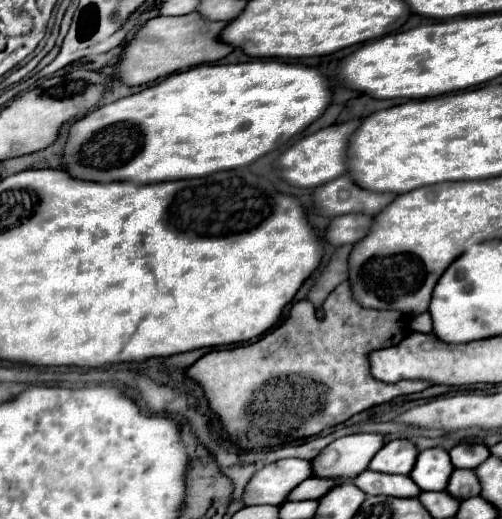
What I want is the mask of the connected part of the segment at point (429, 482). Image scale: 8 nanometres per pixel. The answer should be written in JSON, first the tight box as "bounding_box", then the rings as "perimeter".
{"bounding_box":[410,447,454,491],"perimeter":[[[432,447],[418,455],[410,477],[422,491],[444,491],[452,471],[454,465],[450,463],[448,451],[442,447]]]}

